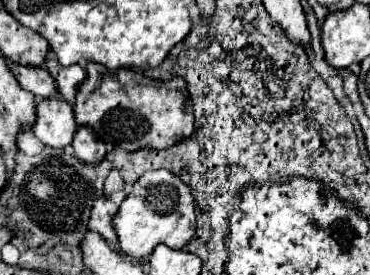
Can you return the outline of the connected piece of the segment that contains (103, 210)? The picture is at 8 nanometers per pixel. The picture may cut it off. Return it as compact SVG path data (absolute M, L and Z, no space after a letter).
M102 195L94 201L94 207L90 213L90 223L88 223L90 225L88 229L106 237L106 241L108 241L108 245L112 245L112 249L116 249L116 233L112 229L112 217L116 215L116 209L118 209L118 205Z

